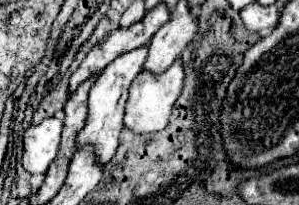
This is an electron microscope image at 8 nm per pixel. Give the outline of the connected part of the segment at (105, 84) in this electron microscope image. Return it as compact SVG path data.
M147 45L143 49L133 49L131 53L121 53L115 61L111 61L103 69L103 73L99 75L99 79L89 91L89 115L87 115L85 127L77 137L77 147L91 143L95 147L97 159L103 163L107 163L119 147L119 133L123 129L123 109L127 103L127 93L133 77L137 77L143 71L145 59L147 59Z

